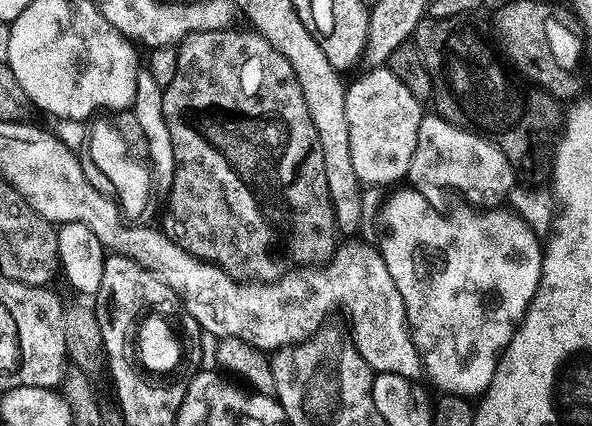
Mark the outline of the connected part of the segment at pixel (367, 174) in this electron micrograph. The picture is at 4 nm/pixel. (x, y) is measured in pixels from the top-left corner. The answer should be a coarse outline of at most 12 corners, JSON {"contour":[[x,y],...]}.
{"contour":[[386,68],[344,94],[360,185],[395,184],[424,105]]}

